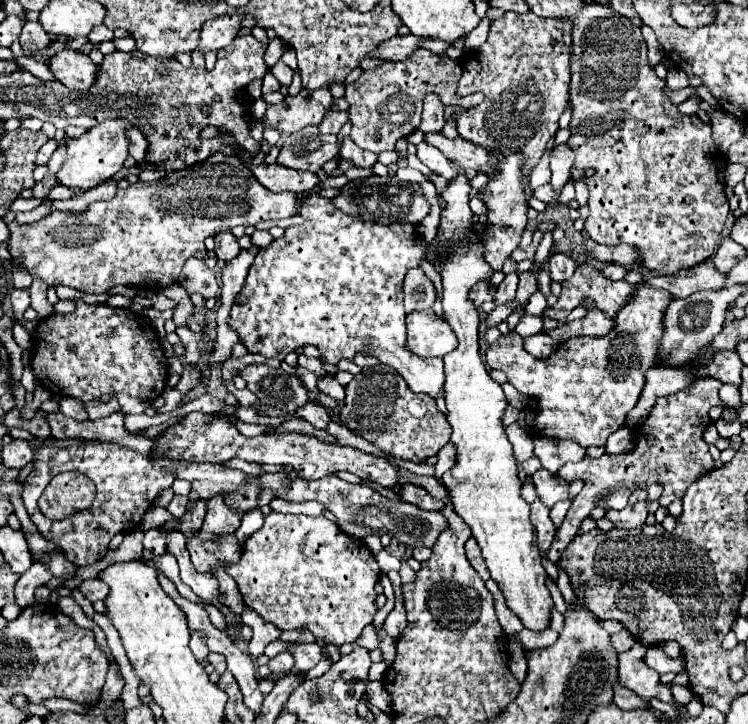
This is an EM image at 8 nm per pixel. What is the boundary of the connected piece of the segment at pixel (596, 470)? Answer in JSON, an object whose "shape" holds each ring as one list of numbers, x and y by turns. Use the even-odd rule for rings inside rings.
{"shape":[[706,376,706,378,698,378,694,384,690,384,688,388,684,388,678,394,664,396,664,398,656,400,656,406,648,414,646,422,636,430,636,436,634,436,636,448,632,452,626,452,622,456,602,454,600,458,584,456,582,460,564,464,560,468,560,472,558,472,560,478,566,478,566,480,580,478,580,480,584,480,584,488,582,488,580,496,572,500,572,508,568,510,568,514,566,514,562,526,558,528,556,538,554,538,554,542,548,550,548,558,552,562,556,562,562,556,564,548,576,536,580,522,586,516,590,516,590,512,594,510,596,496,604,494,606,490,622,488,622,486,632,488,632,484,660,482,660,484,664,484,664,492,658,498,658,502,660,502,660,506,670,506,670,502,684,496,688,486,702,472,714,468,714,460,708,452,708,444,704,442,702,434,704,434,706,426,710,424,708,410,716,404,722,404,722,400,718,398,718,388,720,386,722,386,720,380,714,380,714,378]]}

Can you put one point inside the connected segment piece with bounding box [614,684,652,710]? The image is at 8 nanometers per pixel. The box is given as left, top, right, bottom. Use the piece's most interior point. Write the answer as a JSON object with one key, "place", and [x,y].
{"place":[627,700]}

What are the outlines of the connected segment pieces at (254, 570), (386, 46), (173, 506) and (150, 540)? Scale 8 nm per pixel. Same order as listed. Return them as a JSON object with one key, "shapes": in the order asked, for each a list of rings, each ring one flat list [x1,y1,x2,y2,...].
{"shapes":[[[270,512,264,518,264,526,244,542,240,562,228,562,224,564,224,570,236,580,244,604,258,612,264,620,276,624,280,630,308,628,318,640,324,642,354,642,362,628,373,621,378,610,375,585,380,578,380,566,372,550,362,540,344,534,332,520,324,516,312,518]],[[414,34,408,36,394,36,392,40,386,40,380,46,380,60,404,60,406,56,410,56,414,50,420,48,420,38]],[[176,496,176,498,166,506,166,510,172,512,174,516,182,516,182,514,186,512,186,506,188,506,188,498,186,498,186,496]],[[156,528,144,532,144,548,146,548,148,552,152,552,154,556,166,552,166,548,164,548,164,538,160,536,160,532,158,532]]]}

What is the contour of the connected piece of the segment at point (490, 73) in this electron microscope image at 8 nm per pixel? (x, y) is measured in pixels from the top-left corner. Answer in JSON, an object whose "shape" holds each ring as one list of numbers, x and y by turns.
{"shape":[[506,12,502,18,494,20,490,26,488,40,478,48,478,52,462,66,462,78,458,84,458,94,466,96,472,92,484,92,486,98,480,106,456,114,460,136,468,142,480,144,484,148,516,148,522,154,522,188,526,202,534,196,530,188,530,172,540,162,546,152,548,142,558,130,558,118,568,106,568,84,570,84,570,36,572,24,564,18,542,18,534,12,516,14]]}

